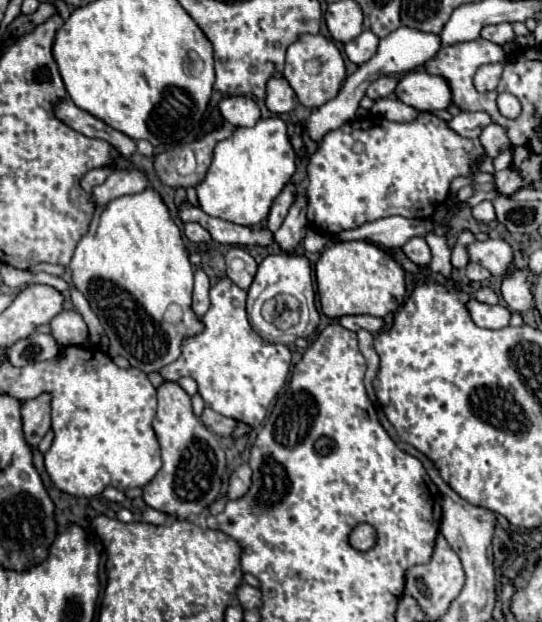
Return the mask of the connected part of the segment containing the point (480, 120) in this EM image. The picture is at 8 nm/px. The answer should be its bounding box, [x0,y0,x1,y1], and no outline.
[447,111,491,139]

